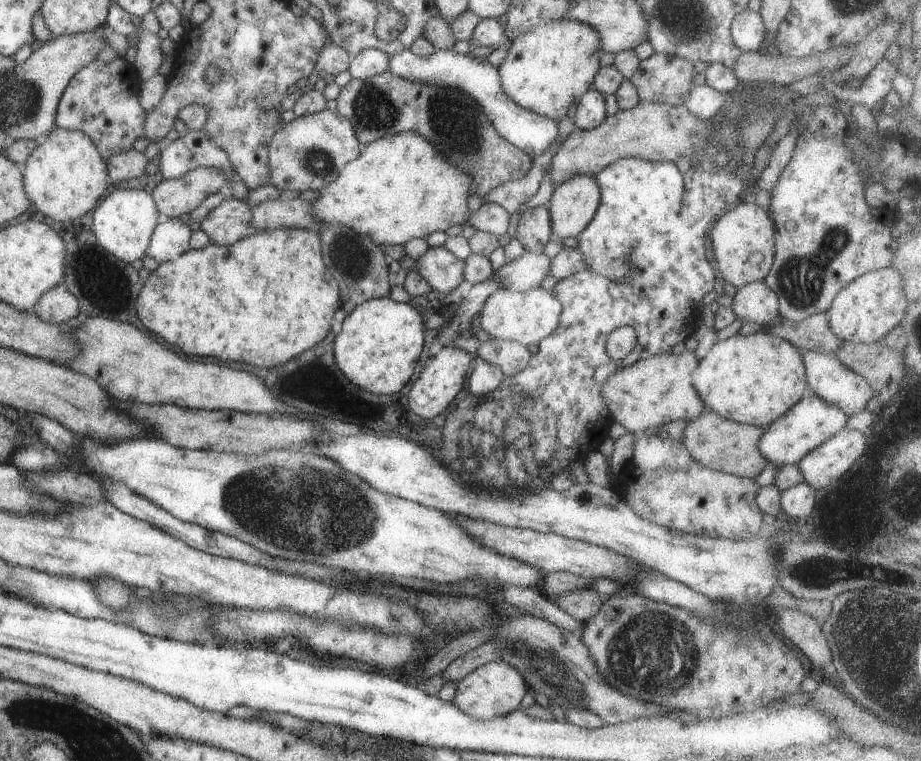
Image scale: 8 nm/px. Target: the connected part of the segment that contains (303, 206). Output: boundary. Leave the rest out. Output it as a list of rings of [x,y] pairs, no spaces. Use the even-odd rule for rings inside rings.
[[[272,200],[251,207],[251,225],[256,231],[278,228],[316,229],[310,214],[310,203],[294,200]]]

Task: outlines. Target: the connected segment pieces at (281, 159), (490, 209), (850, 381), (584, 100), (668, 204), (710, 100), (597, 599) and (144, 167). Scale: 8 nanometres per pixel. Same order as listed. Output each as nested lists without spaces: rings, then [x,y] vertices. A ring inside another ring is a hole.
[[[327,109],[298,116],[289,123],[282,122],[282,128],[268,140],[270,183],[280,191],[318,191],[334,182],[342,168],[360,154],[360,143],[346,116]]]
[[[484,202],[476,212],[470,214],[467,225],[478,231],[495,234],[500,237],[509,229],[511,215],[502,206],[492,202]]]
[[[805,351],[802,352],[802,355],[808,389],[822,400],[836,405],[849,417],[868,409],[868,405],[875,401],[875,392],[872,390],[870,383],[863,376],[844,366],[836,357],[816,351]]]
[[[589,89],[579,100],[575,128],[590,131],[606,118],[606,96],[597,89]]]
[[[625,157],[616,160],[602,172],[595,176],[596,184],[600,190],[600,205],[594,219],[588,224],[586,230],[577,236],[578,250],[583,254],[586,269],[607,279],[626,283],[633,270],[630,258],[636,242],[646,240],[652,233],[668,232],[678,217],[685,192],[682,172],[675,162],[658,162],[644,158]]]
[[[706,84],[695,85],[686,98],[685,106],[691,114],[707,121],[724,106],[726,95],[726,92],[719,92]]]
[[[590,586],[587,589],[560,595],[554,601],[565,613],[585,622],[599,611],[604,598],[606,597],[599,595]]]
[[[132,148],[114,153],[108,160],[108,180],[110,183],[124,185],[130,178],[142,176],[151,168],[143,152]]]

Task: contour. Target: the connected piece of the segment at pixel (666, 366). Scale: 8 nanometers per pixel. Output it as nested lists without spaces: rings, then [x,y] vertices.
[[[695,351],[682,354],[664,353],[637,360],[611,374],[601,388],[601,395],[612,420],[633,433],[644,433],[648,428],[666,425],[679,418],[694,420],[706,410],[698,391],[692,384],[692,373],[699,363]]]

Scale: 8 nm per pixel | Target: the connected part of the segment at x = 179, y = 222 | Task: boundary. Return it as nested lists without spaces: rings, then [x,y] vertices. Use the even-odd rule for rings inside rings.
[[[171,217],[168,222],[159,224],[154,229],[147,255],[152,256],[159,264],[178,258],[191,248],[189,242],[192,232],[188,218]]]

